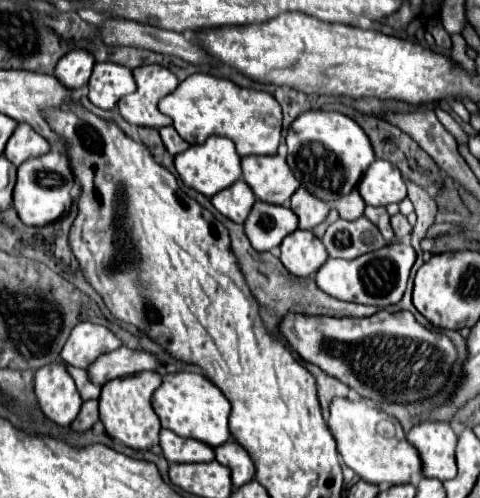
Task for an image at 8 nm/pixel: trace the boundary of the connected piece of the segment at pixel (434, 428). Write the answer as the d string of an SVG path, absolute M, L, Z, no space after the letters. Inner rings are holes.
M416 424L406 438L422 456L424 476L440 482L456 476L454 448L458 436L450 424Z

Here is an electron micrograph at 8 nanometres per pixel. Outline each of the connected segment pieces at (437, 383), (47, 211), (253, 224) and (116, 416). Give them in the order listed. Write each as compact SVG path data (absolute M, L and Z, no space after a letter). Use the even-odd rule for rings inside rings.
M380 310L368 318L294 314L282 318L280 334L302 360L320 366L362 398L376 402L414 402L434 394L448 378L456 348L448 336L426 330L412 312Z
M50 150L48 154L28 160L18 168L18 182L14 186L14 208L20 220L28 226L48 226L64 218L72 210L70 190L74 186L74 174L66 154Z
M260 200L254 202L254 208L244 222L244 230L252 248L260 252L276 248L282 238L296 228L298 218L290 208L278 204L264 204Z
M140 372L126 378L116 378L102 386L100 420L114 440L134 450L148 450L158 444L160 420L152 410L152 394L160 384L162 376L158 372Z

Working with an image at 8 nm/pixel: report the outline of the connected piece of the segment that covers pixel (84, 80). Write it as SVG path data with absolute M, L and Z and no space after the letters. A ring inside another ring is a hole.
M72 50L60 58L56 64L56 78L70 90L82 88L88 84L94 68L94 56L84 50Z

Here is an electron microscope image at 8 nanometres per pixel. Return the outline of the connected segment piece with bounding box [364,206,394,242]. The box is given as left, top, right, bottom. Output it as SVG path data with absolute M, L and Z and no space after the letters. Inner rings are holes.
M366 206L366 210L364 210L364 216L366 216L370 222L374 222L374 224L378 226L378 230L380 230L380 234L384 236L384 240L386 240L386 242L392 242L392 238L394 238L394 232L392 232L392 226L390 226L390 216L388 216L386 208Z

